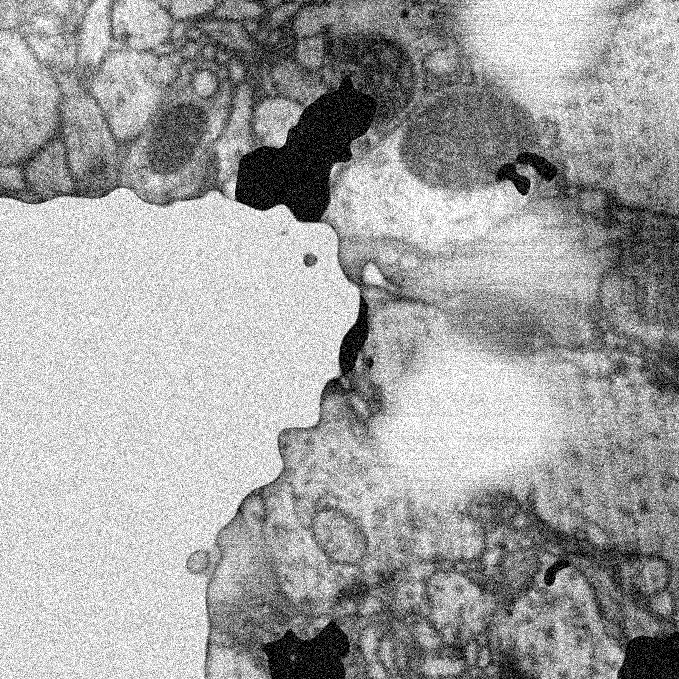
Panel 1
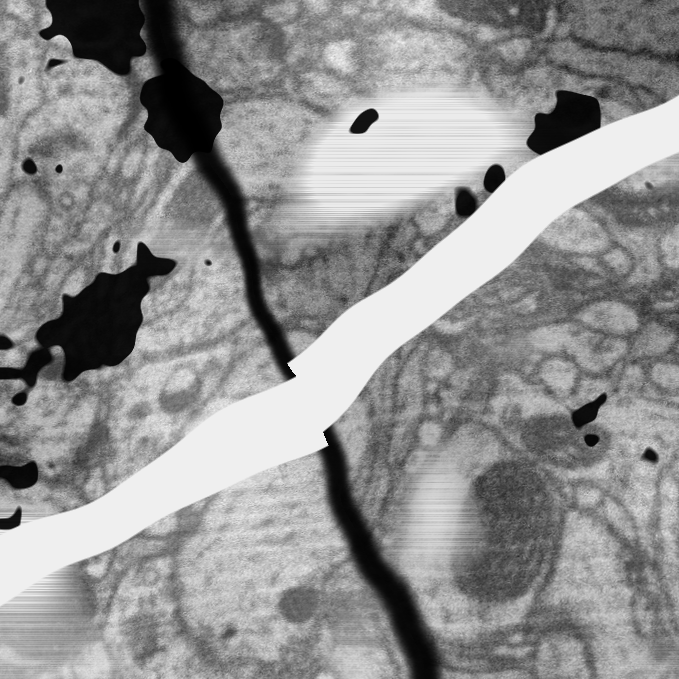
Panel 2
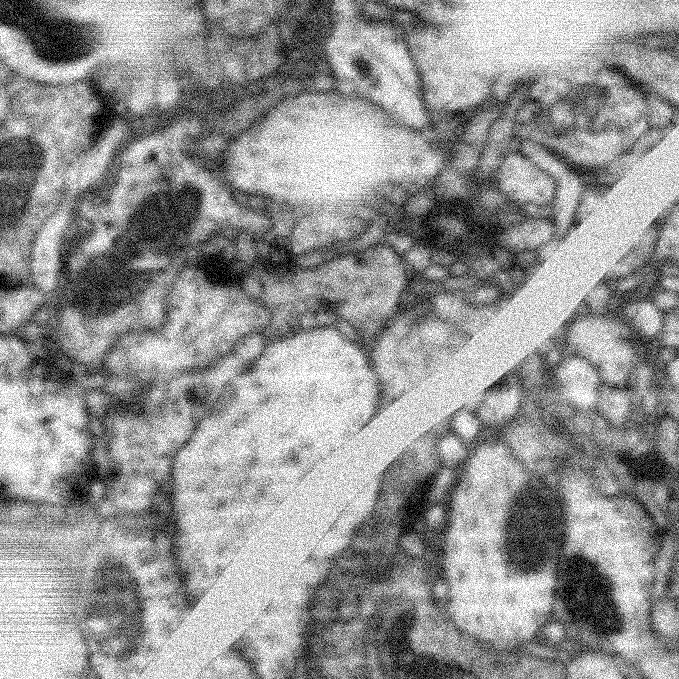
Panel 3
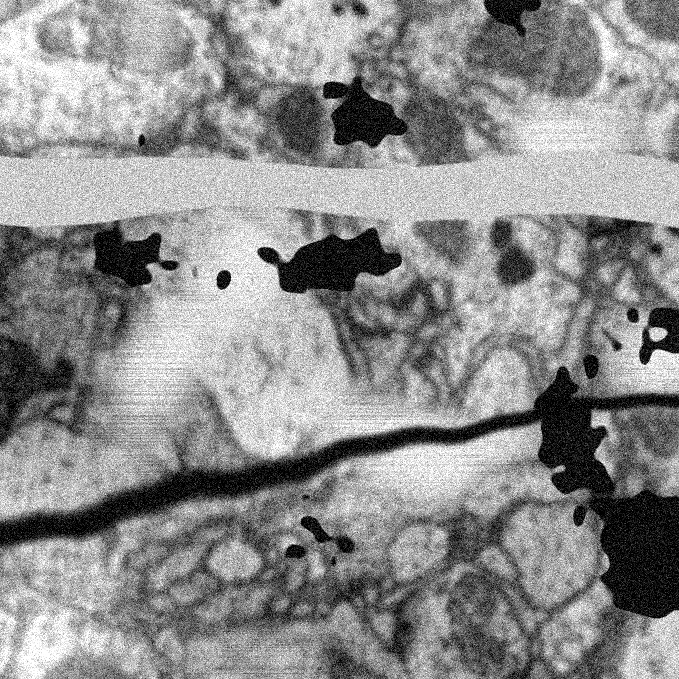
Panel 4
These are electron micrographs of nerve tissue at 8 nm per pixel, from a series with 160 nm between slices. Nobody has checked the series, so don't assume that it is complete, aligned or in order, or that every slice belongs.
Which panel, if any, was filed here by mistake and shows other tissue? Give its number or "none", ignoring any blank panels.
none

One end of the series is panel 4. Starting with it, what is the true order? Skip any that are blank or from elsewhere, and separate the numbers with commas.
4, 3, 2, 1

